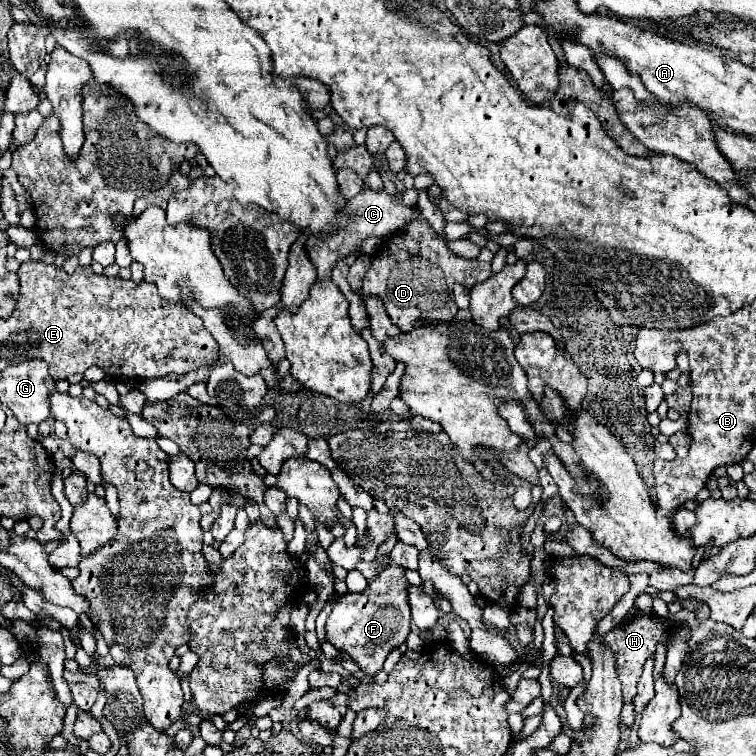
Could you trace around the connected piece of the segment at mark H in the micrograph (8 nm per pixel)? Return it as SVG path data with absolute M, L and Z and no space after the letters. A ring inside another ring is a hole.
M641 593L637 599L635 599L635 605L637 609L641 611L643 617L639 619L631 619L631 621L623 621L621 625L617 625L615 629L611 629L607 635L603 635L603 643L615 653L615 665L617 665L617 677L623 685L623 702L624 706L621 713L621 722L630 727L635 721L635 713L631 699L635 697L637 693L637 681L641 677L641 671L643 671L643 665L647 659L651 659L655 655L655 649L659 643L671 643L673 639L673 631L675 631L675 625L669 621L669 619L659 619L655 617L653 613L653 605L651 605L651 597Z

